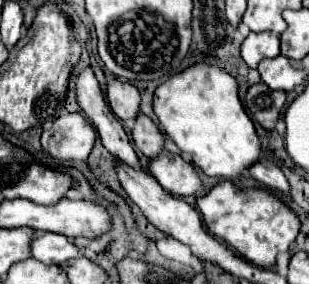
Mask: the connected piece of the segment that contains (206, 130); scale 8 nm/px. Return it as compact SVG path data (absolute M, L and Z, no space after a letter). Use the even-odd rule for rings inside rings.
M198 63L182 73L176 73L156 89L154 113L162 131L182 153L188 153L192 165L208 177L238 181L244 177L246 169L250 169L250 177L254 177L260 185L288 195L290 187L284 173L268 159L260 159L260 137L256 135L256 129L238 99L236 79L224 69Z

